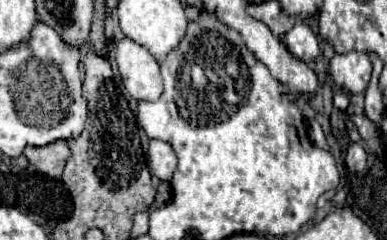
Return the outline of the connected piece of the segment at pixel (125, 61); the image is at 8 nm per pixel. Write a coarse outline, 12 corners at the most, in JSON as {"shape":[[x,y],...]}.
{"shape":[[125,37],[115,61],[135,101],[161,97],[161,71],[145,47]]}

